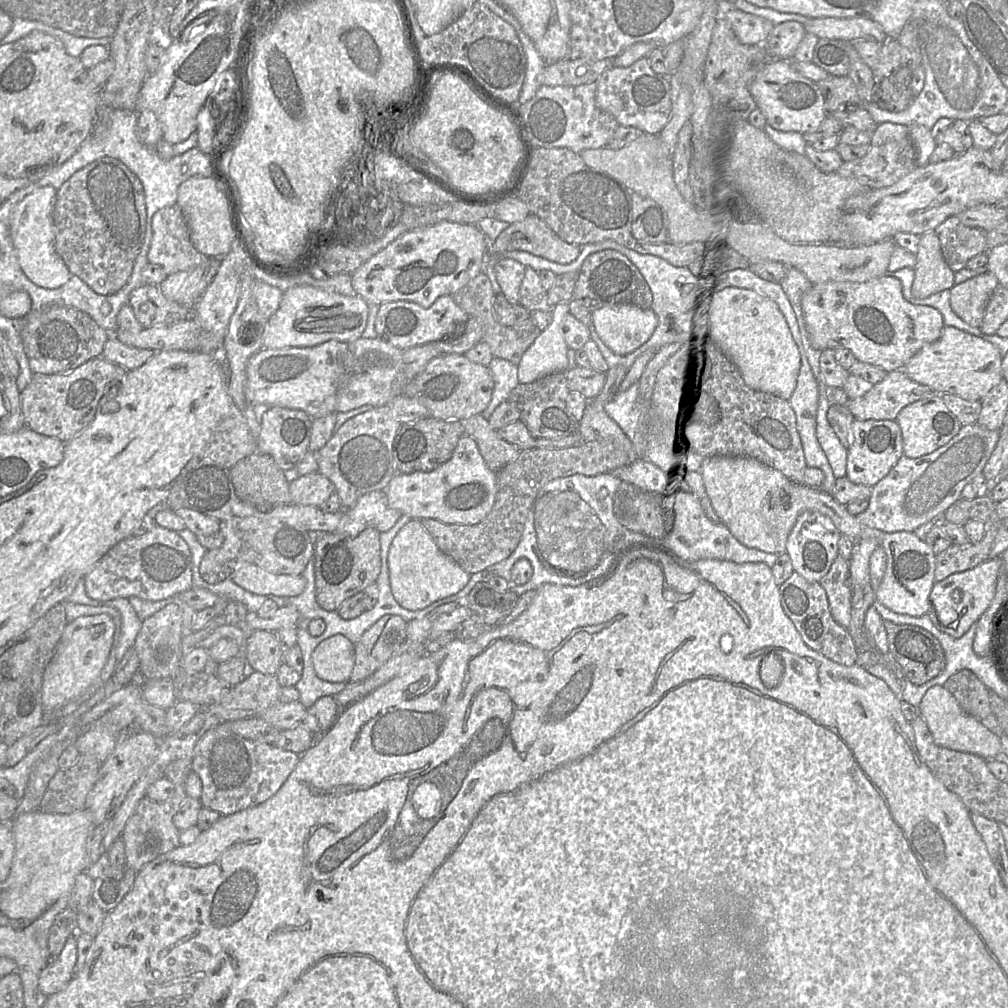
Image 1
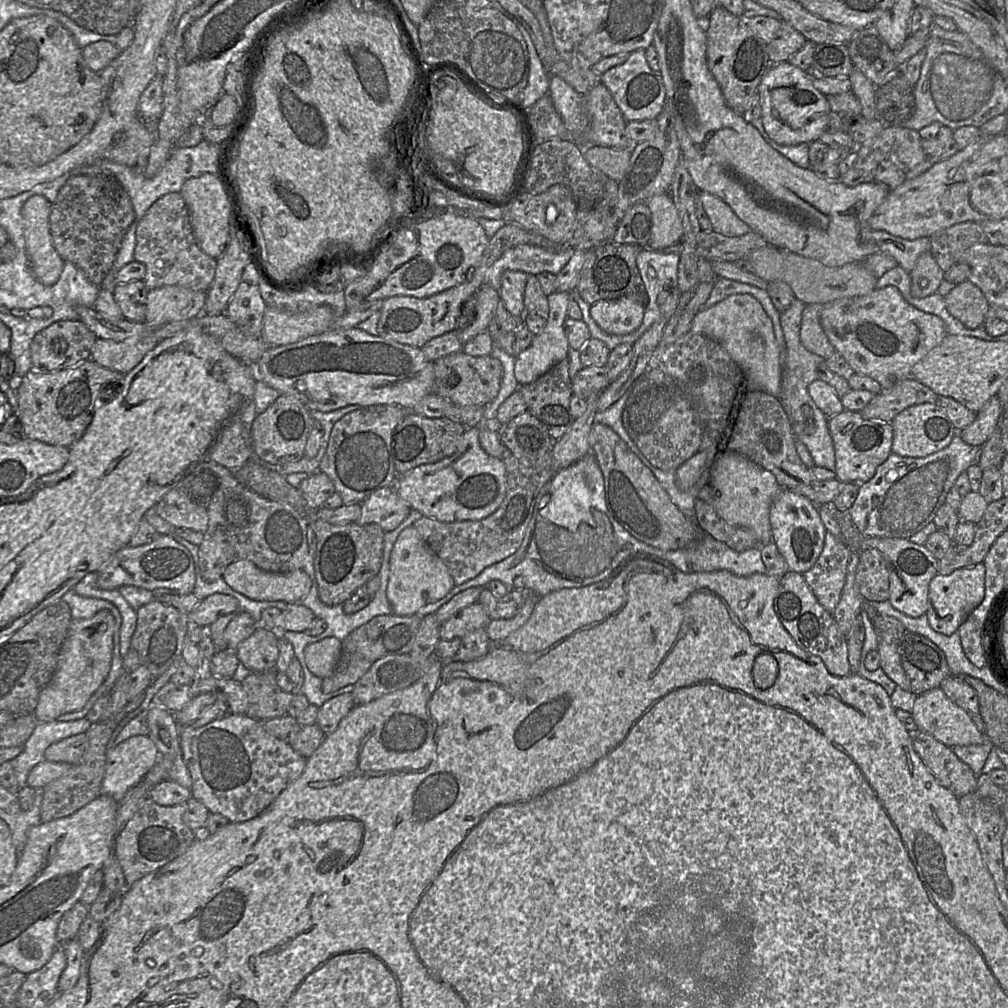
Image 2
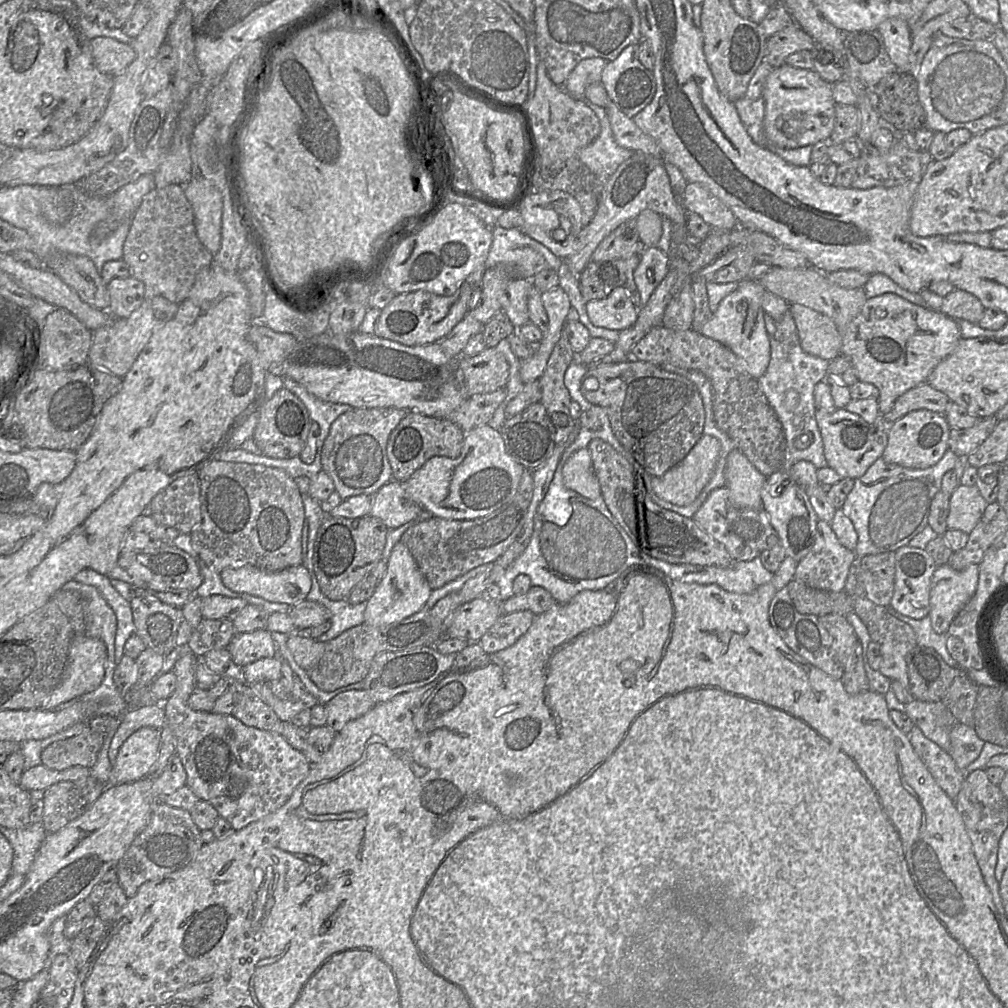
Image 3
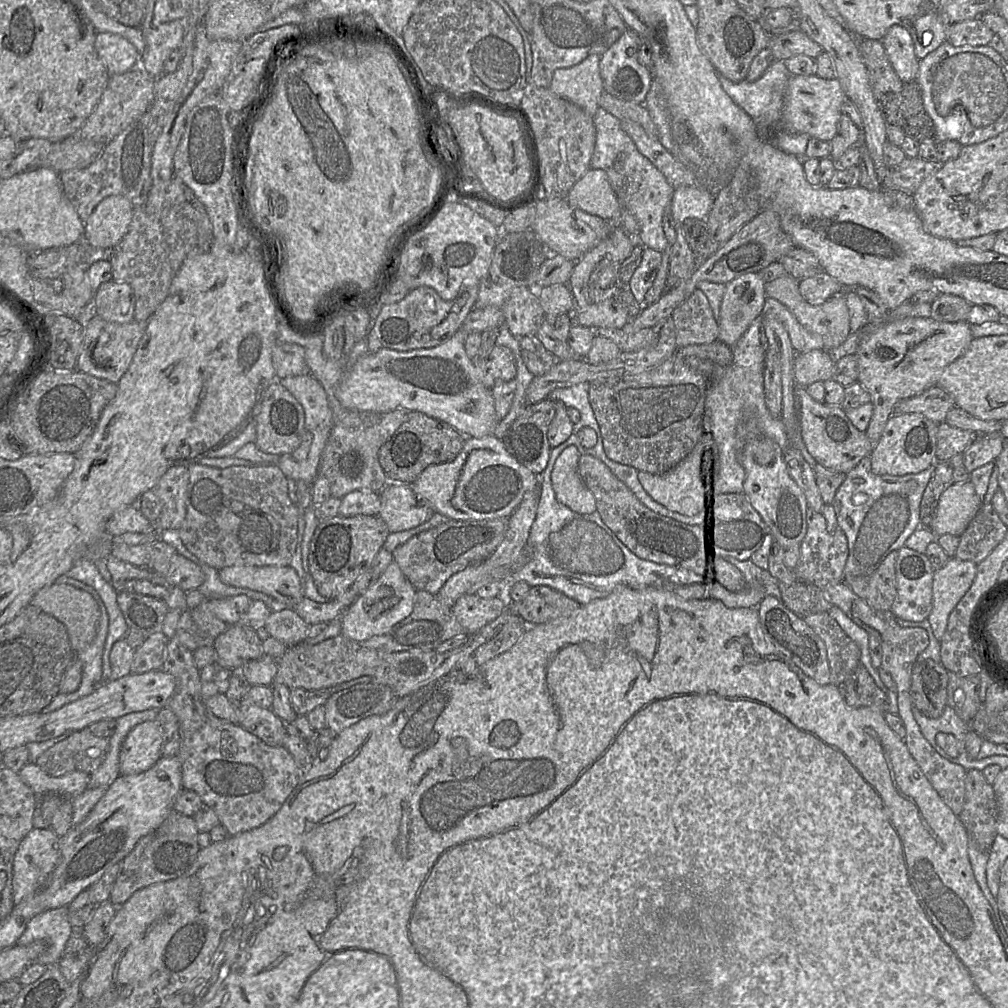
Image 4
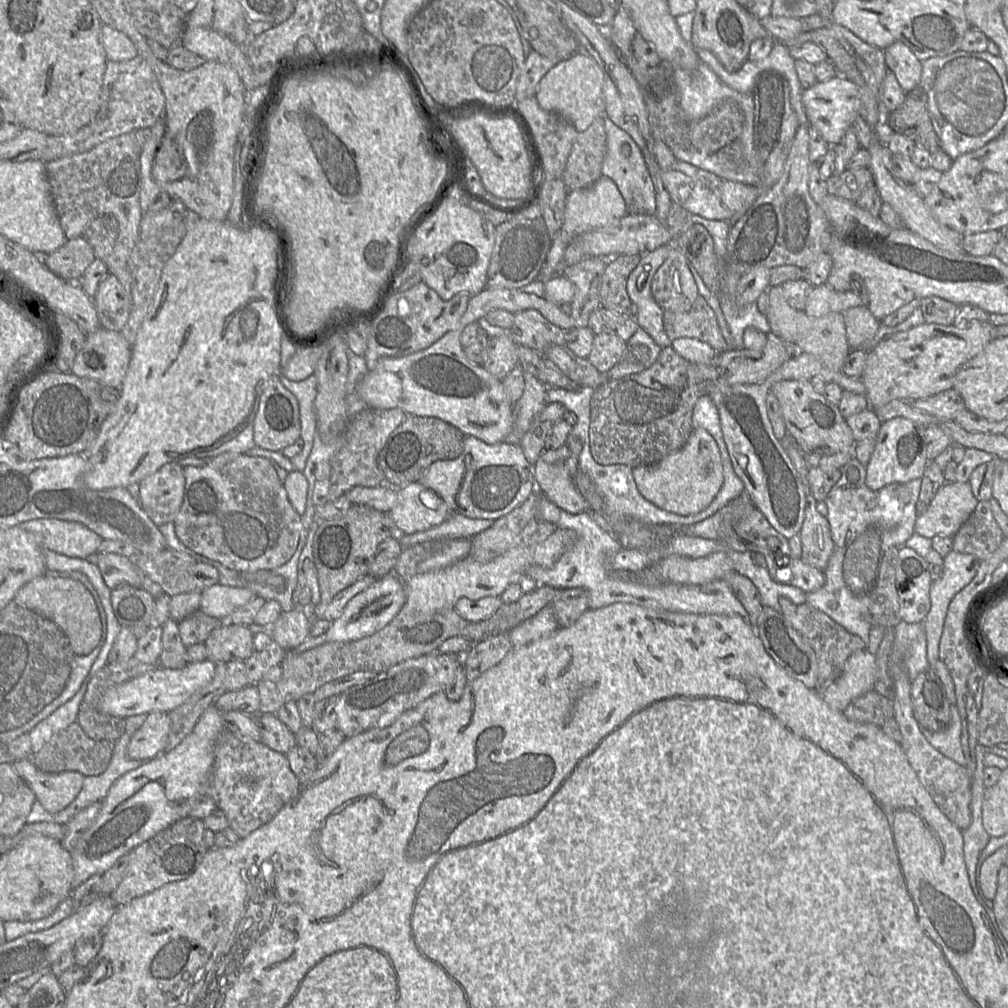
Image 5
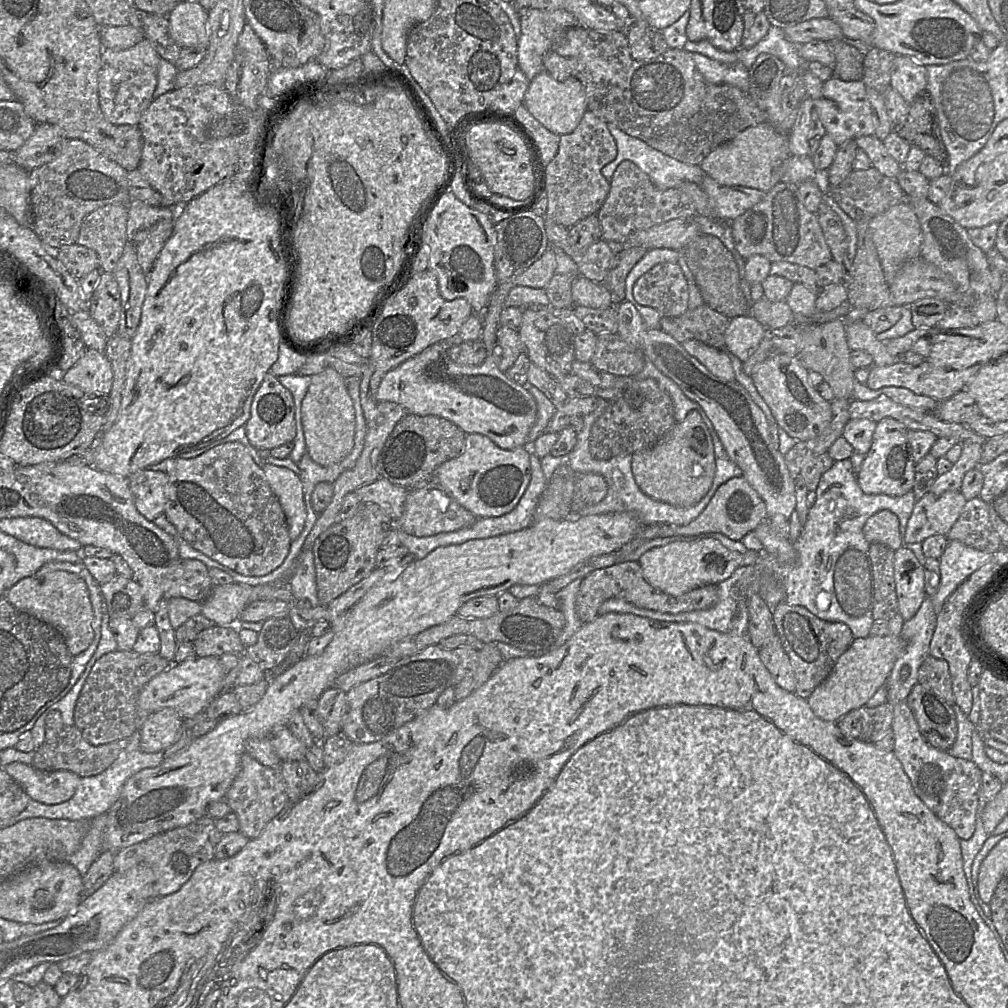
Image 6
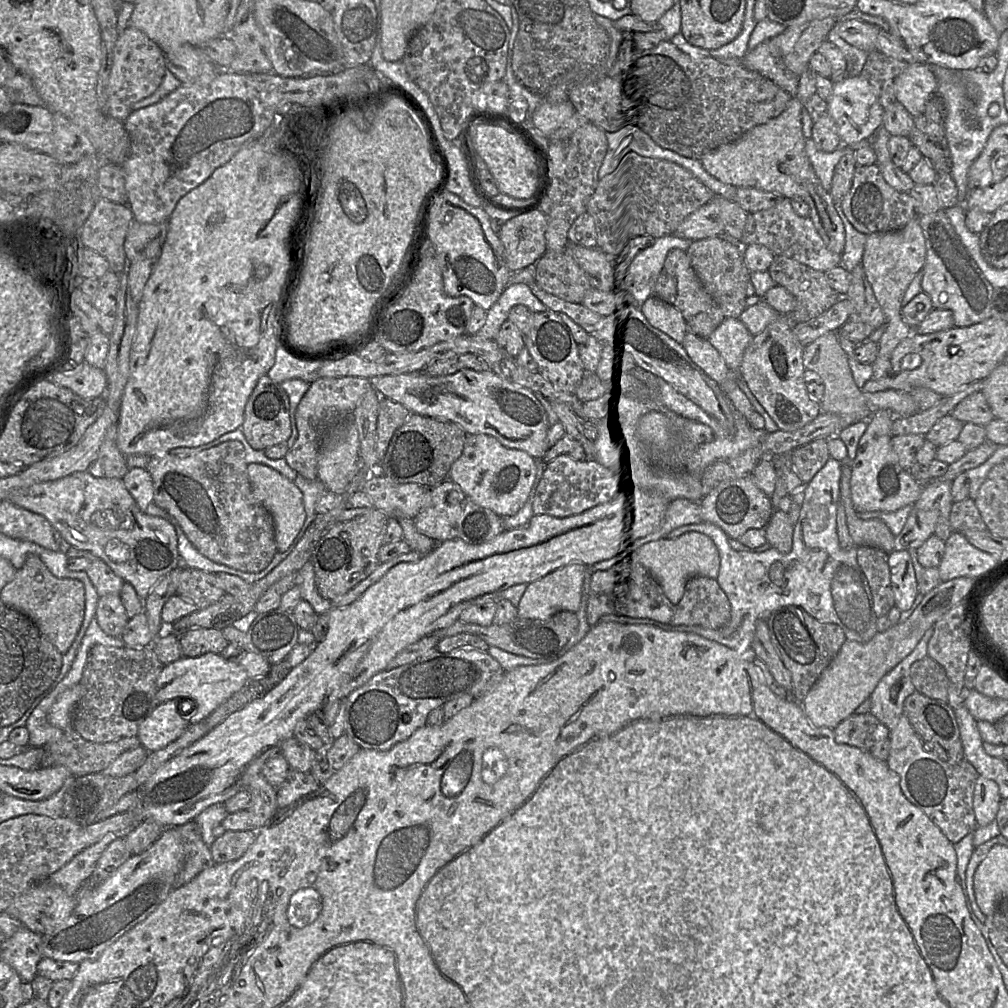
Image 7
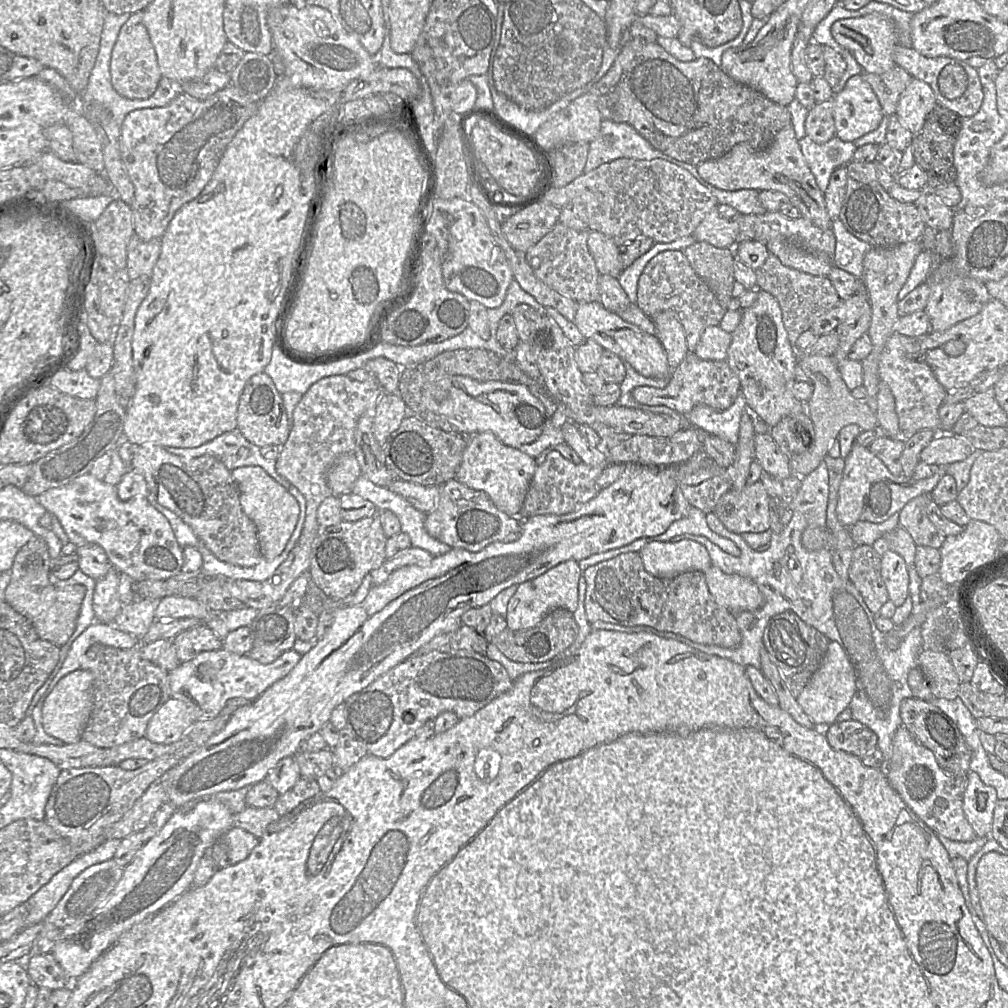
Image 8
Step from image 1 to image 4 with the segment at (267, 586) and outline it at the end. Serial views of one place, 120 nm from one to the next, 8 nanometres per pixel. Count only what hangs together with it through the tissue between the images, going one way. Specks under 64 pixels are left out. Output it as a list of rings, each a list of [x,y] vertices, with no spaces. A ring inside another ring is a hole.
[[[231,566],[220,569],[219,577],[226,585],[261,592],[289,607],[304,597],[302,582],[290,566]]]

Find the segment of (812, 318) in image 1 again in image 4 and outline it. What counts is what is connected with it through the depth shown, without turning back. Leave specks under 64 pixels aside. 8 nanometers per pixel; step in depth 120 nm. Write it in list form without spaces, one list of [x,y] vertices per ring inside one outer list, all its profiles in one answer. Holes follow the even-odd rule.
[[[862,286],[855,288],[856,294],[863,301],[870,323],[875,325],[875,329],[863,338],[855,355],[858,358],[858,382],[871,395],[874,406],[873,417],[865,433],[869,441],[876,445],[888,420],[894,414],[895,406],[936,386],[945,369],[966,352],[974,337],[967,321],[942,322],[931,317],[890,319],[890,311],[877,293]]]

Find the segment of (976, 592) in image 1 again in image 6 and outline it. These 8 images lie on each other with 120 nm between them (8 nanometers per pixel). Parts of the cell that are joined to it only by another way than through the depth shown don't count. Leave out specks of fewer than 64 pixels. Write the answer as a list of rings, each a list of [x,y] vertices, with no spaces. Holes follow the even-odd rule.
[[[958,540],[948,542],[943,554],[939,558],[940,583],[937,591],[930,597],[936,615],[941,611],[947,598],[965,581],[973,572],[982,565],[992,560],[992,554],[969,547]]]

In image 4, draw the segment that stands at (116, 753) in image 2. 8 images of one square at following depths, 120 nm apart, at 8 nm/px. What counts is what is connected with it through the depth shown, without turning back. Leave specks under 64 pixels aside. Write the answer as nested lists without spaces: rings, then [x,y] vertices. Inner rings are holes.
[[[157,720],[136,725],[125,737],[119,757],[121,775],[150,769],[162,756],[163,732]]]

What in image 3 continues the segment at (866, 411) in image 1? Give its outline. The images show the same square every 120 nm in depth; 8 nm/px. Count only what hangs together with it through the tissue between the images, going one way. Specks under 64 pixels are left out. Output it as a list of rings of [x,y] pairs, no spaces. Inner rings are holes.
[[[923,383],[901,395],[895,401],[891,411],[885,415],[879,415],[879,418],[886,425],[891,425],[906,414],[920,409],[945,415],[949,401],[946,394],[936,390],[928,383]]]

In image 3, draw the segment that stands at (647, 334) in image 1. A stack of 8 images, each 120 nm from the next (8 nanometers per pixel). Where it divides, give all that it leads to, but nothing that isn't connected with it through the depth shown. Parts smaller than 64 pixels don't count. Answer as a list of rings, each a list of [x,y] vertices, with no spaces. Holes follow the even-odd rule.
[[[623,287],[613,289],[604,299],[587,301],[586,310],[594,326],[617,331],[632,327],[639,313]]]

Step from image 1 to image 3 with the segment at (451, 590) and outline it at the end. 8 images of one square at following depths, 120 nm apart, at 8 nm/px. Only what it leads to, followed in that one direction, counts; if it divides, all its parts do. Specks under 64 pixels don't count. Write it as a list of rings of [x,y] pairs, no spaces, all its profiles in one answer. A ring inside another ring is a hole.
[[[399,541],[392,548],[384,577],[366,601],[364,622],[373,626],[399,622],[418,612],[426,604],[431,591],[431,587],[420,572],[410,551]]]

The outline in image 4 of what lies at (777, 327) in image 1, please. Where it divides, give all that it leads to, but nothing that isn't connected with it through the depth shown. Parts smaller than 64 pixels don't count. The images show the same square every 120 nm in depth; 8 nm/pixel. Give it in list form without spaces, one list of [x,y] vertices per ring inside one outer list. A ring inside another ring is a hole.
[[[759,273],[743,275],[727,284],[718,341],[733,347],[752,322],[762,316],[766,298],[766,282]]]

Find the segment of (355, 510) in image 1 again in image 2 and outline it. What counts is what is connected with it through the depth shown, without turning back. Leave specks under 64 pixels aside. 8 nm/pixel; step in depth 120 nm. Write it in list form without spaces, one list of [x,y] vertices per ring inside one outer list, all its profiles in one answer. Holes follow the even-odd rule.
[[[393,486],[374,491],[361,503],[360,525],[374,523],[384,532],[394,530],[411,512],[411,507],[400,498]]]

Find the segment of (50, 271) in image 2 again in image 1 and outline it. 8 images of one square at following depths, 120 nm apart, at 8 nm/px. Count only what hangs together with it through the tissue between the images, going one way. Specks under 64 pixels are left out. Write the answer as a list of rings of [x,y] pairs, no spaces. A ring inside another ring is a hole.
[[[52,186],[36,189],[12,209],[9,217],[10,235],[18,253],[24,274],[37,286],[55,289],[64,285],[71,273],[55,249],[55,231],[52,211],[57,190]]]

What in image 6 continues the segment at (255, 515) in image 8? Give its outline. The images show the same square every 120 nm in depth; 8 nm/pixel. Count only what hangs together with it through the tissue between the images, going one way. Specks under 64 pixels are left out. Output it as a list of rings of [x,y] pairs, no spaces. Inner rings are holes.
[[[262,466],[272,492],[284,511],[291,541],[302,532],[306,520],[303,486],[300,476],[285,467]]]

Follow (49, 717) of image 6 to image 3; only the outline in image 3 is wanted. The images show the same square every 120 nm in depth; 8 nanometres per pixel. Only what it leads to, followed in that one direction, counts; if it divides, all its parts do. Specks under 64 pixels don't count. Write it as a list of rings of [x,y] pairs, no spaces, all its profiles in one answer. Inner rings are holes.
[[[87,725],[80,734],[46,747],[41,753],[41,763],[57,771],[74,766],[92,768],[103,746],[104,736]]]

